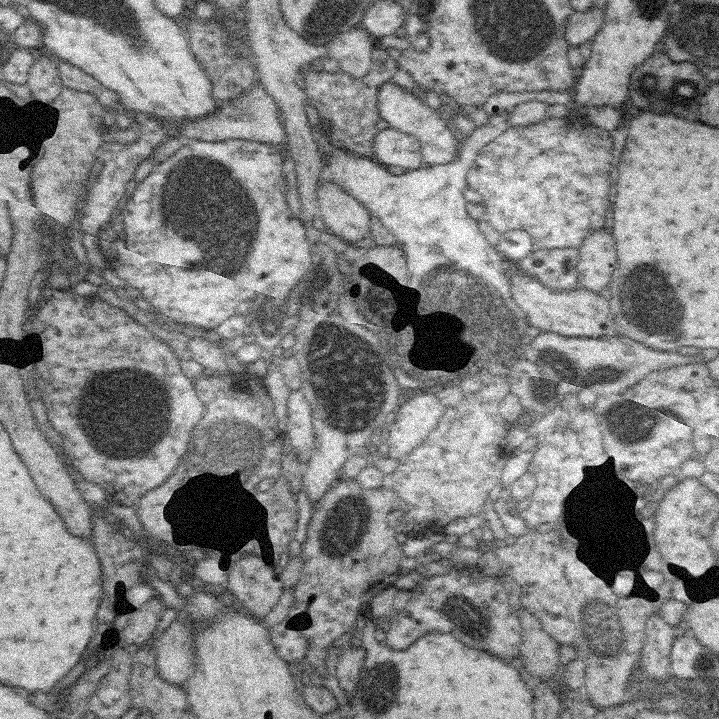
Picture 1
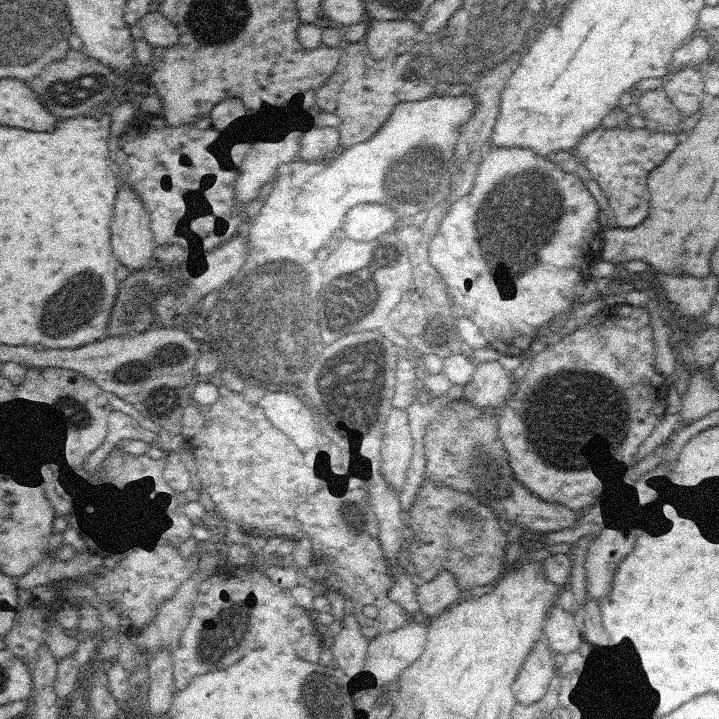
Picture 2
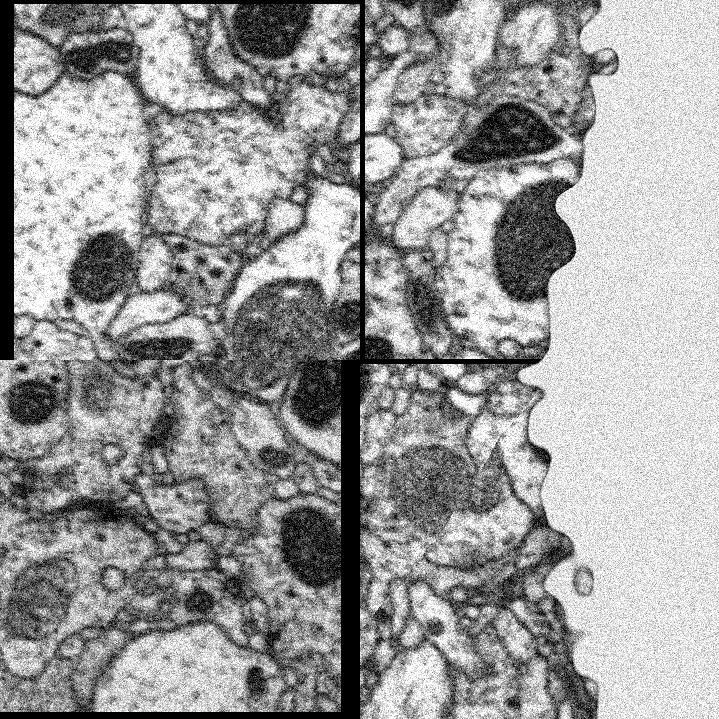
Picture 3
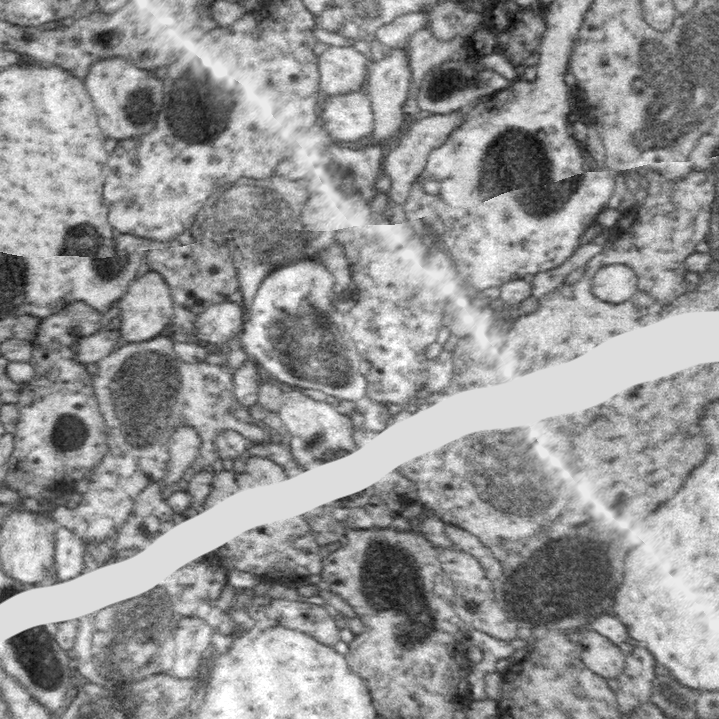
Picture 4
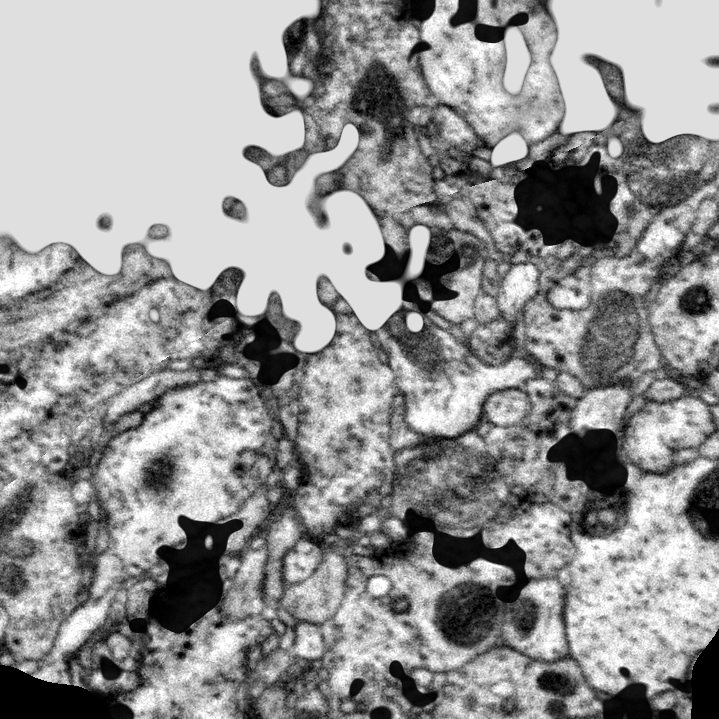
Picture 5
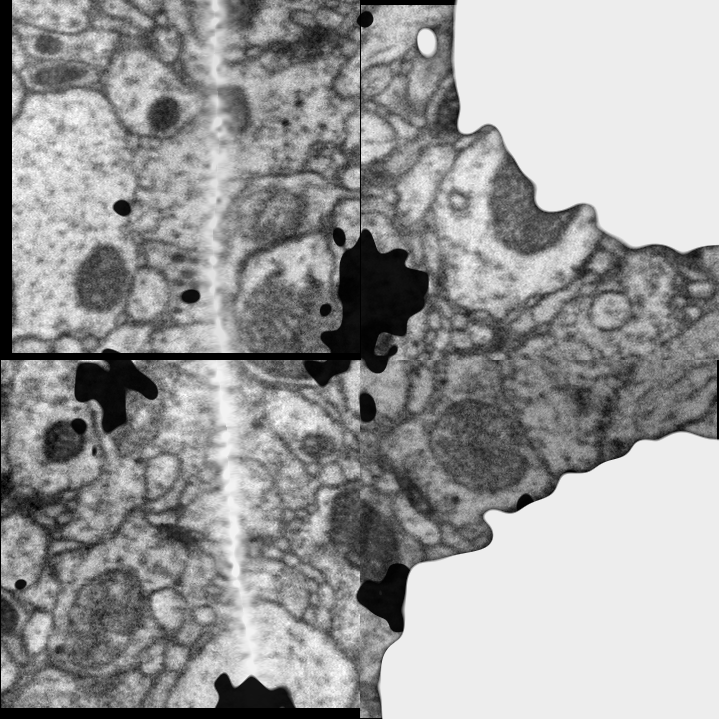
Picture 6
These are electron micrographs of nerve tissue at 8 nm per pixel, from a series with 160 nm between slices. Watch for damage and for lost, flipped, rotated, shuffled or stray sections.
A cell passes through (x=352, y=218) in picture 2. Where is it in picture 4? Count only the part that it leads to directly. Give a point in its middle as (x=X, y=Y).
(x=404, y=165)

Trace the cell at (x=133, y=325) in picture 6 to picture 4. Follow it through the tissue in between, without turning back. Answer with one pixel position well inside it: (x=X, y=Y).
(x=100, y=345)

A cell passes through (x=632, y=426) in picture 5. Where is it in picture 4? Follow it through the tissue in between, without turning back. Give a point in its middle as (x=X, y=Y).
(x=78, y=320)

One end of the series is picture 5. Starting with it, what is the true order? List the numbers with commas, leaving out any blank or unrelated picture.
5, 4, 6, 3, 1, 2

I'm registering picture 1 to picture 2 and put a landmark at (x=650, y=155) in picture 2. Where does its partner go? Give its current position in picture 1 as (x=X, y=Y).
(x=82, y=160)

